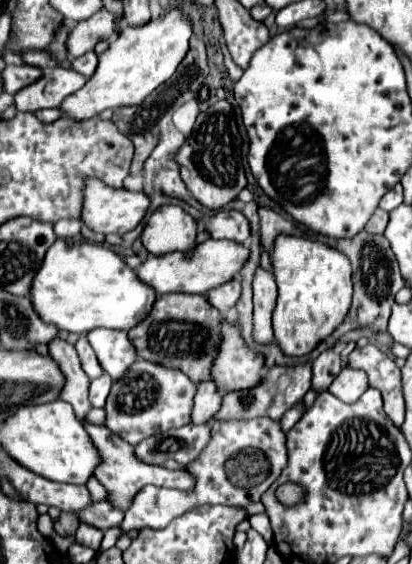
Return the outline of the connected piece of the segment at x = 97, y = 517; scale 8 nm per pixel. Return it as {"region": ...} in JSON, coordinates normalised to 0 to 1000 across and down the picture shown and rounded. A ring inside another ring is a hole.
{"region":[[[267,890],[223,894],[209,908],[194,911],[199,926],[209,926],[209,929],[218,929],[228,936],[243,936],[243,940],[262,940],[272,933],[291,933],[296,918],[301,918],[301,904],[282,901]]]}

